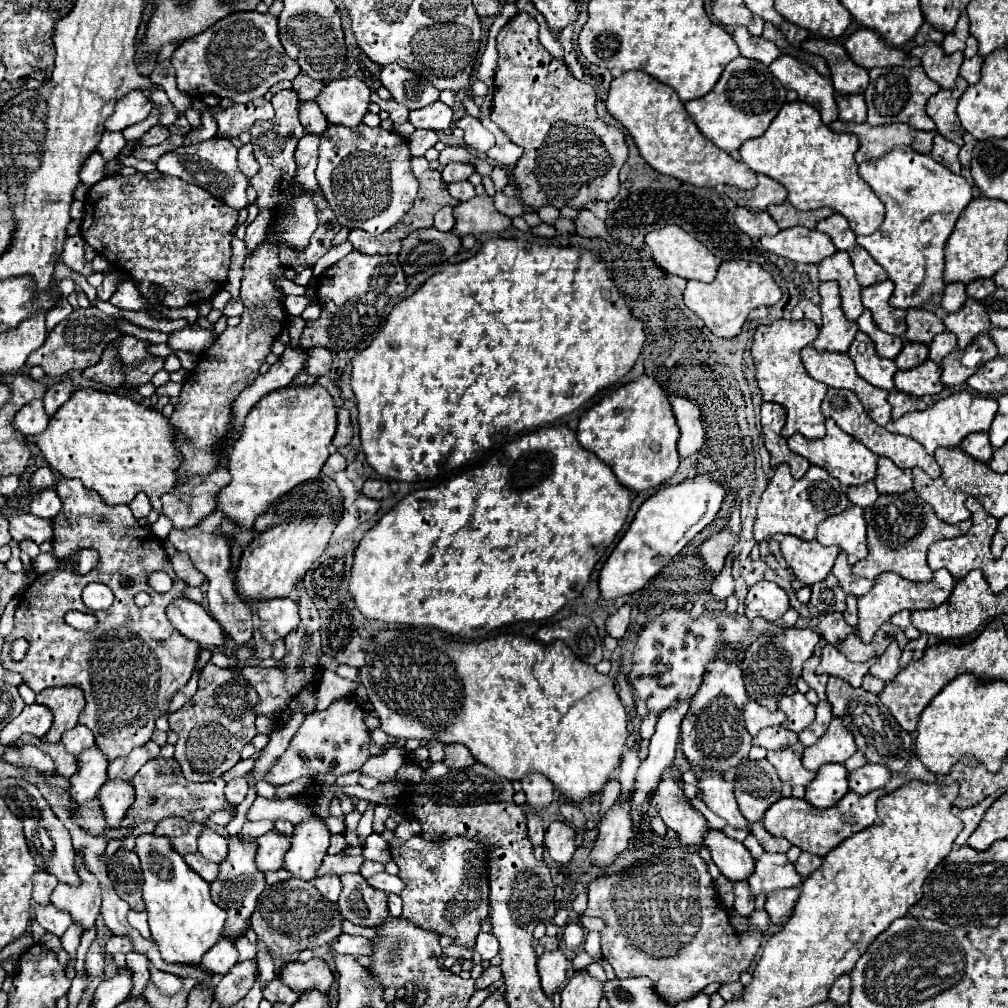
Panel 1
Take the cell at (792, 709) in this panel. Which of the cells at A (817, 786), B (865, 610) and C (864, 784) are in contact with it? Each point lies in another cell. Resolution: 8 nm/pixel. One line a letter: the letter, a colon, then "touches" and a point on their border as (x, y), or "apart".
A: apart
B: apart
C: apart

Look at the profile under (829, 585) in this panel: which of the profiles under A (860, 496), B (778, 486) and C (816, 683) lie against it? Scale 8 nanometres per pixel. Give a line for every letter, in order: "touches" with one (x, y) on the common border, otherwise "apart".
A: apart
B: apart
C: apart

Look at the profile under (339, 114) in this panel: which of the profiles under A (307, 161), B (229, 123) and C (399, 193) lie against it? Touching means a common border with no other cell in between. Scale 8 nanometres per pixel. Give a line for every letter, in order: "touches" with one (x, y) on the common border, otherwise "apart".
A: apart
B: apart
C: touches (345, 125)

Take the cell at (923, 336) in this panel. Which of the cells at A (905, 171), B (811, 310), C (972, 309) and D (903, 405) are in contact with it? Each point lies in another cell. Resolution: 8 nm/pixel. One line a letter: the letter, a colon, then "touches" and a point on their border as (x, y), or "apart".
A: touches (923, 309)
B: apart
C: touches (942, 322)
D: apart

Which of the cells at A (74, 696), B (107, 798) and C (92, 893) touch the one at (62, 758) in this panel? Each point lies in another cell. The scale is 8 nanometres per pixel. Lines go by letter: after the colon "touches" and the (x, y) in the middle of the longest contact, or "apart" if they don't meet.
A: touches (49, 741)
B: apart
C: apart

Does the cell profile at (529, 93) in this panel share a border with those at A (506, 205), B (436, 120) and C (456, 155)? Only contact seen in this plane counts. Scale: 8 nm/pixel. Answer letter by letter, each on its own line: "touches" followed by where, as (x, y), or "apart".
A: touches (521, 201)
B: apart
C: apart

